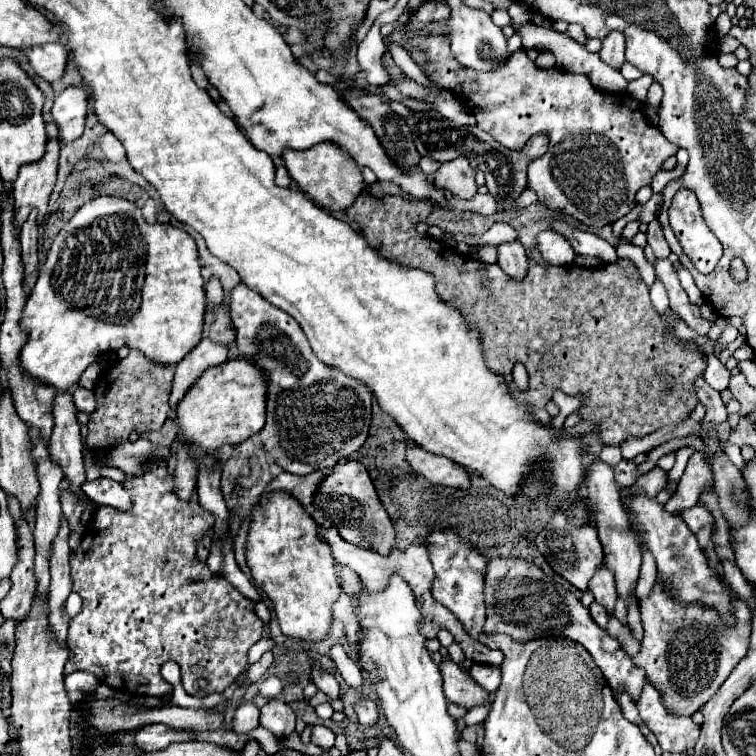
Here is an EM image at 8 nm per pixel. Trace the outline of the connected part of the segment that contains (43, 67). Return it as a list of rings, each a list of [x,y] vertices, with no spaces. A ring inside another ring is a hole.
[[[59,42],[55,44],[43,44],[35,48],[27,48],[25,56],[33,70],[47,82],[57,82],[63,76],[65,64],[67,64],[67,48]]]

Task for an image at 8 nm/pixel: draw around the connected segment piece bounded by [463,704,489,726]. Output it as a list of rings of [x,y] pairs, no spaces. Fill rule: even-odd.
[[[487,704],[487,706],[481,706],[481,708],[475,708],[475,710],[469,710],[469,712],[463,716],[465,726],[473,726],[473,724],[483,722],[485,716],[487,716],[487,712],[489,712],[489,704]]]

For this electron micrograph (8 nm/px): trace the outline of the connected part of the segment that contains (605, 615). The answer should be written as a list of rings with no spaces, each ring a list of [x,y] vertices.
[[[593,602],[593,604],[589,606],[589,612],[591,612],[591,616],[595,618],[595,622],[605,628],[605,624],[607,624],[607,620],[609,620],[609,612],[607,612],[599,602]]]

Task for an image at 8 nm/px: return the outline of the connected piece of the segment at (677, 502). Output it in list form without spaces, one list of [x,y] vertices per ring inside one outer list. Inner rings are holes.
[[[696,451],[689,458],[685,474],[677,484],[675,496],[671,496],[671,500],[665,504],[665,512],[677,512],[677,510],[695,506],[699,502],[699,494],[713,483],[713,473],[708,460],[702,452]]]

